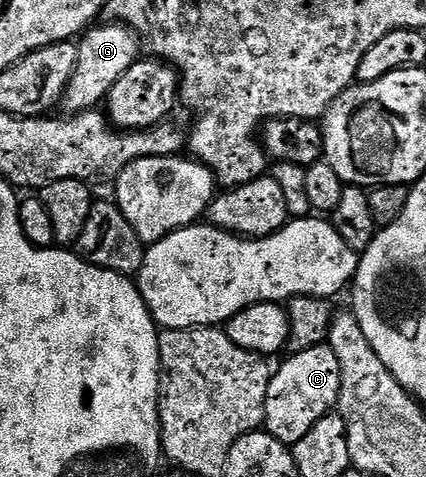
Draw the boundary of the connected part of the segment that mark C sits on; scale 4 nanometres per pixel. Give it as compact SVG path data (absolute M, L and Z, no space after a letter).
M323 345L295 351L283 361L270 376L266 398L266 421L264 430L276 441L292 445L320 421L320 417L331 414L338 406L342 374L336 353Z

